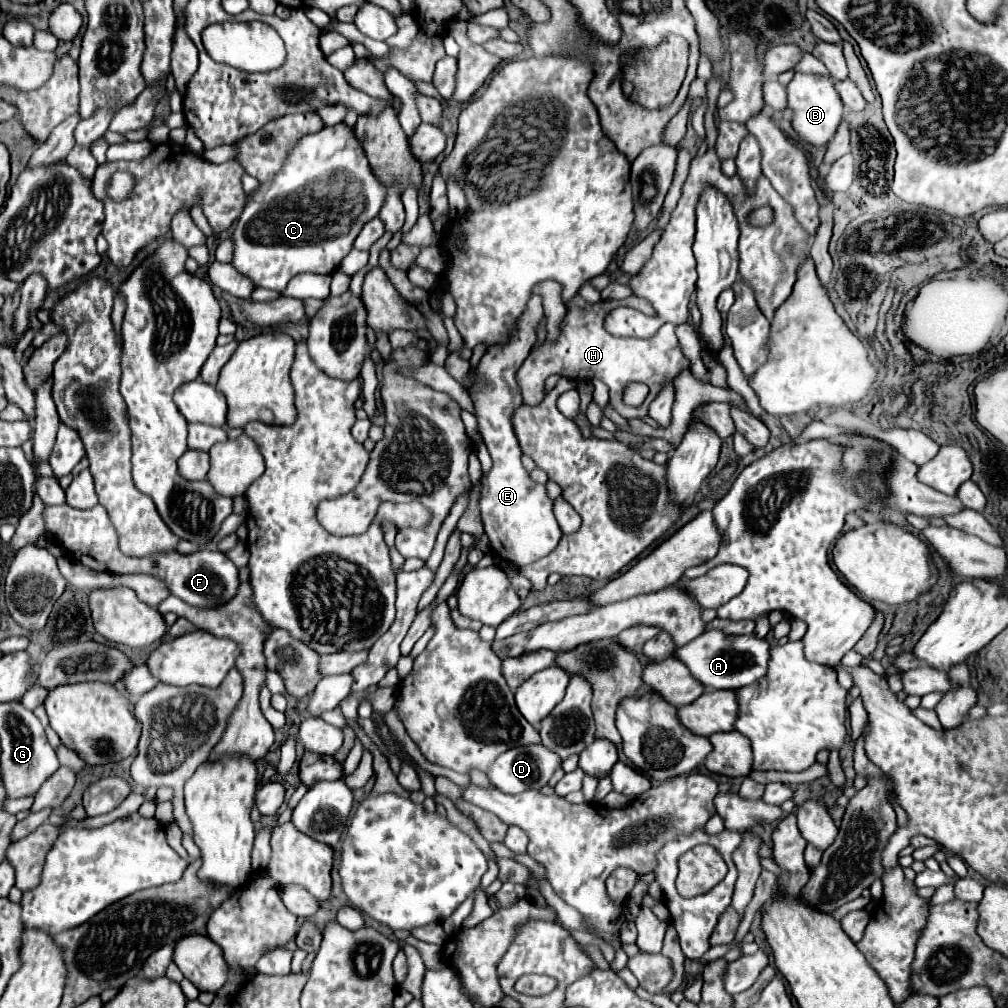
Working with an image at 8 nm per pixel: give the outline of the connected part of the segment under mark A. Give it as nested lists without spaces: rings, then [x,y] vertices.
[[[705,630],[701,638],[677,648],[675,658],[687,664],[687,668],[711,690],[737,690],[747,684],[753,684],[767,676],[769,666],[769,648],[767,640],[757,636],[727,636],[719,630]]]

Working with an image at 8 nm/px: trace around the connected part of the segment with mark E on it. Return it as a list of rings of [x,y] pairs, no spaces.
[[[533,296],[527,304],[525,316],[505,348],[489,348],[479,366],[475,368],[475,382],[469,396],[475,406],[475,416],[483,442],[493,458],[491,470],[481,478],[479,518],[489,538],[491,550],[505,562],[523,568],[550,554],[559,544],[563,532],[553,516],[553,500],[547,496],[543,484],[531,480],[529,472],[521,466],[521,448],[513,430],[513,412],[523,404],[517,384],[517,370],[525,362],[535,344],[535,328],[543,318],[541,296]]]

